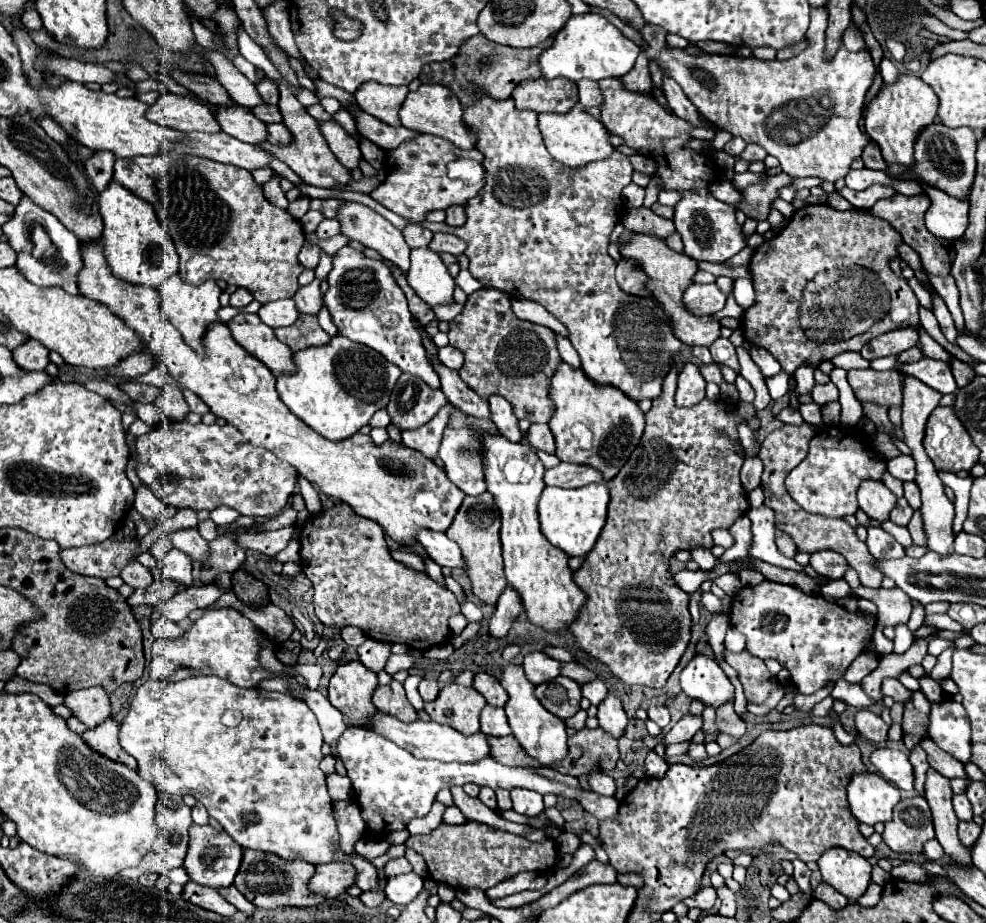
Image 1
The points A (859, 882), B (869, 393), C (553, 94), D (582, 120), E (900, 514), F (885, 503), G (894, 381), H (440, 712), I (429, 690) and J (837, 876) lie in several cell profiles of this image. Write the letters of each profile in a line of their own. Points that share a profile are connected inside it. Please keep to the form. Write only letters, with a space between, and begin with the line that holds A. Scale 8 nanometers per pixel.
A J
B G
C
D
E
F
H
I

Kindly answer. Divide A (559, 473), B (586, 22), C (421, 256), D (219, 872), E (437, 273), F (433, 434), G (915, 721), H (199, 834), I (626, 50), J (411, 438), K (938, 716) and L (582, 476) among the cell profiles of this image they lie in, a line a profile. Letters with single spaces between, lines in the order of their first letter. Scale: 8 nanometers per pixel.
A L
B I
C E
D H
F J
G
K

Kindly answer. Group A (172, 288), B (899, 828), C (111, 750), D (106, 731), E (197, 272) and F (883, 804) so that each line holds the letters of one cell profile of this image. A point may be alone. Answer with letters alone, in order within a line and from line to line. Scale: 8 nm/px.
A
B
C D
E
F

